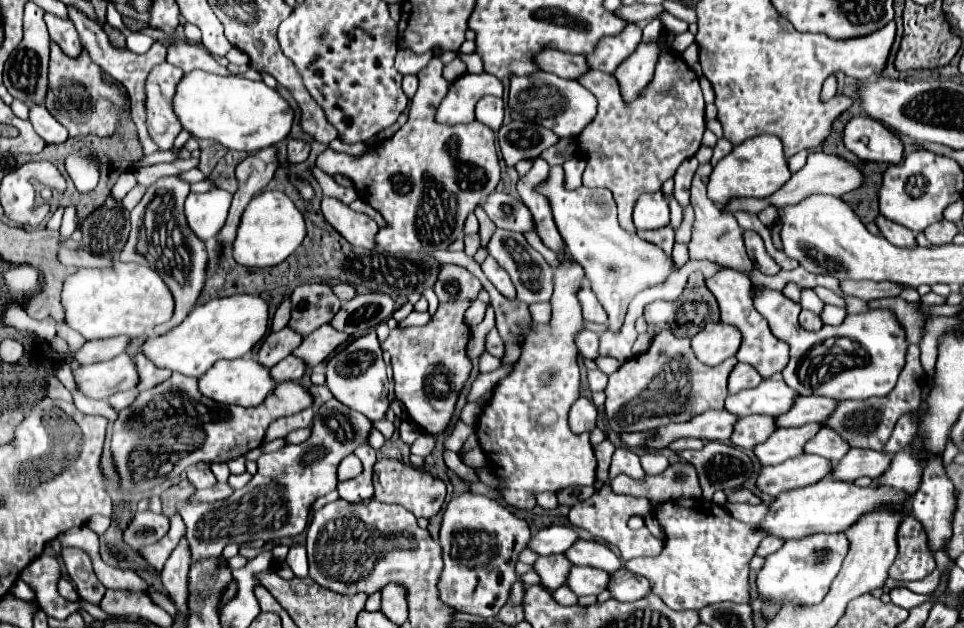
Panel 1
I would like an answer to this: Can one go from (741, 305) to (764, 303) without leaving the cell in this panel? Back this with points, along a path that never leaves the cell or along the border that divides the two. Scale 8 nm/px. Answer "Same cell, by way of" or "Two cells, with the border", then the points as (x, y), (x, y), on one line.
Two cells, with the border (752, 285), (750, 287), (750, 295), (755, 305), (755, 310), (767, 321), (771, 332), (777, 338), (787, 342), (790, 352)

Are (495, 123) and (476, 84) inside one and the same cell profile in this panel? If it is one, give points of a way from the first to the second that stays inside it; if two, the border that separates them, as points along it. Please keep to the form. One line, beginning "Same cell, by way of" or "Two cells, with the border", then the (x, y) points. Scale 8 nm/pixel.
Two cells, with the border (476, 119), (476, 105), (477, 102), (481, 100), (481, 98), (487, 97), (488, 95), (502, 97)

